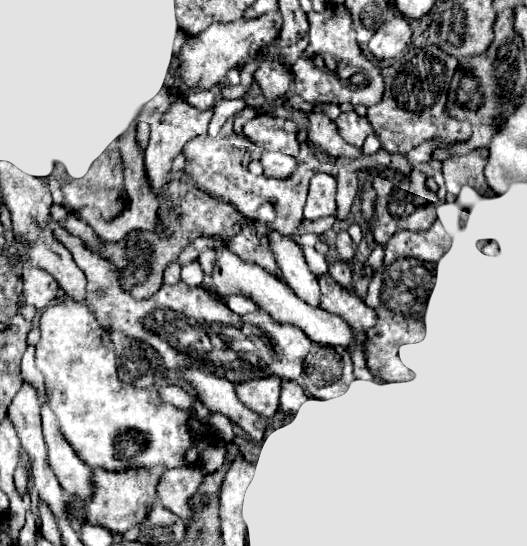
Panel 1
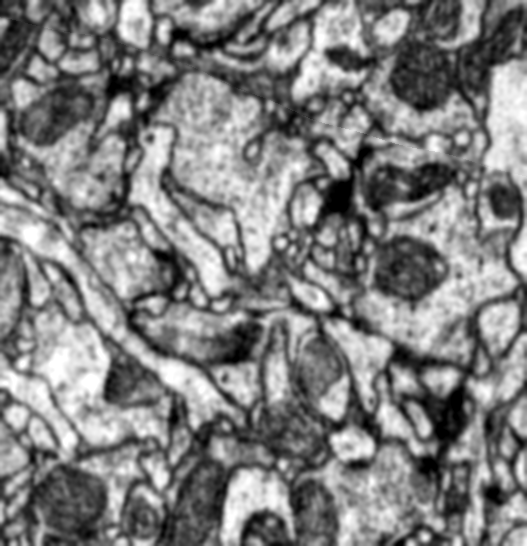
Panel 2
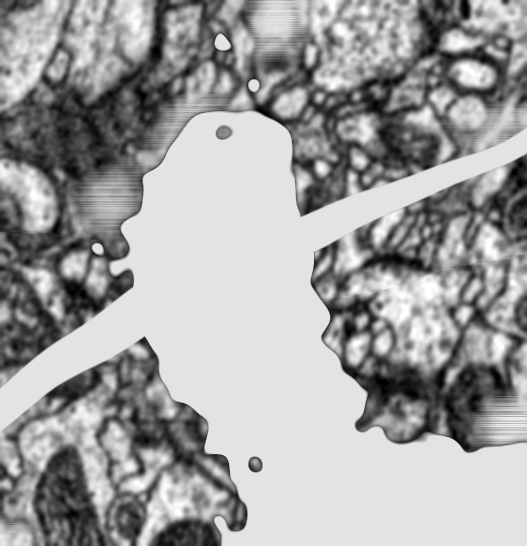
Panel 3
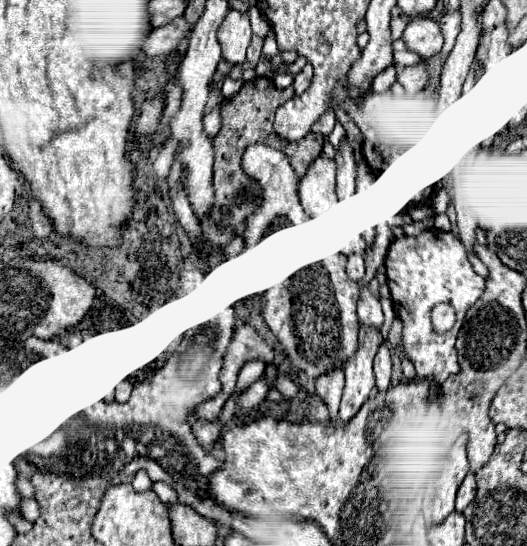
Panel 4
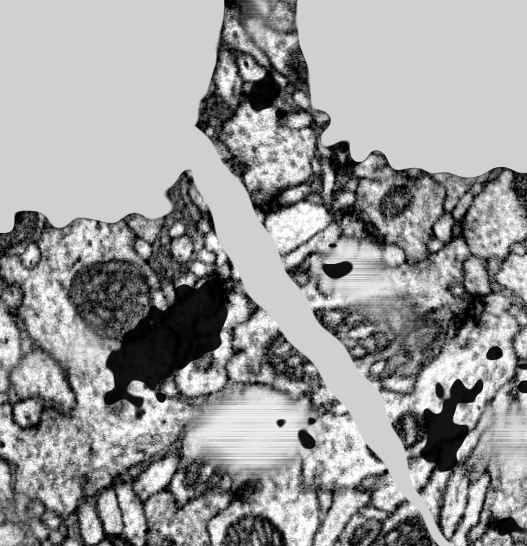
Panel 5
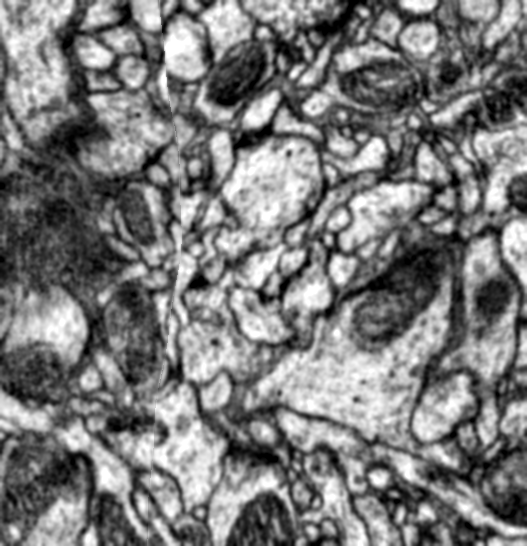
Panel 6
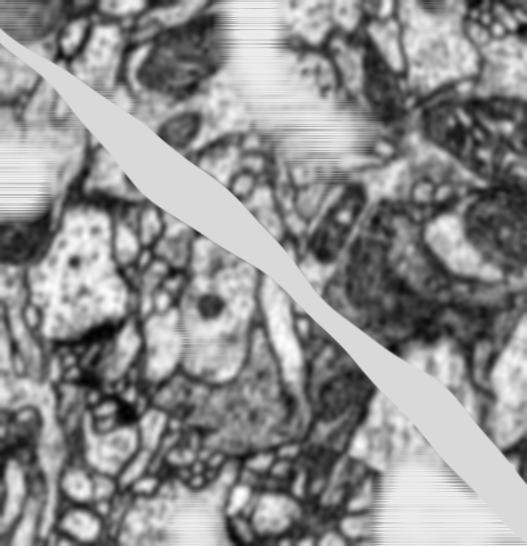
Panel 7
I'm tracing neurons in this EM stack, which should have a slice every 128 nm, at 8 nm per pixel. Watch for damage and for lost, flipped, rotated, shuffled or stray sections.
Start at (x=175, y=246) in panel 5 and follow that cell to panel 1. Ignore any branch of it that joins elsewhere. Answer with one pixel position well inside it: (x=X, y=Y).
(x=346, y=247)

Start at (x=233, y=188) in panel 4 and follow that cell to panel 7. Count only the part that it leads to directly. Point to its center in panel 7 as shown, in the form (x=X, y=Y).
(x=249, y=405)

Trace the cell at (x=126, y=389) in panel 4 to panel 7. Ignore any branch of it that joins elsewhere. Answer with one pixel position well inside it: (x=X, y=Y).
(x=421, y=195)

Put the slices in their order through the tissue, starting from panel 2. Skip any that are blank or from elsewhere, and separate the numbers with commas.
2, 1, 5, 6, 3, 7, 4

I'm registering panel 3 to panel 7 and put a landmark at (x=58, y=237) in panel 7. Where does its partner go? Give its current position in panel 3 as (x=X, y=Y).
(x=440, y=378)

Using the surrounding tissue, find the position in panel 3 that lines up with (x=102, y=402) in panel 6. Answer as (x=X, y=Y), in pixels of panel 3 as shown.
(x=80, y=274)

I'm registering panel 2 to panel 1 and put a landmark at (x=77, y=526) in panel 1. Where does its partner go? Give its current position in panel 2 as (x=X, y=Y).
(x=83, y=511)

